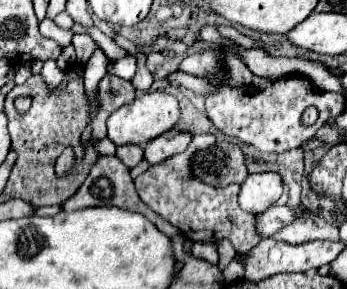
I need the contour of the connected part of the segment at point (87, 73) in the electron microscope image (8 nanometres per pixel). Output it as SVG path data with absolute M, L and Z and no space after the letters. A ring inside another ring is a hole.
M98 47L94 53L92 53L92 57L84 63L84 87L88 89L88 91L94 91L96 89L96 85L98 85L98 81L106 75L106 71L108 71L108 59L106 59L106 55L104 55L104 51Z

